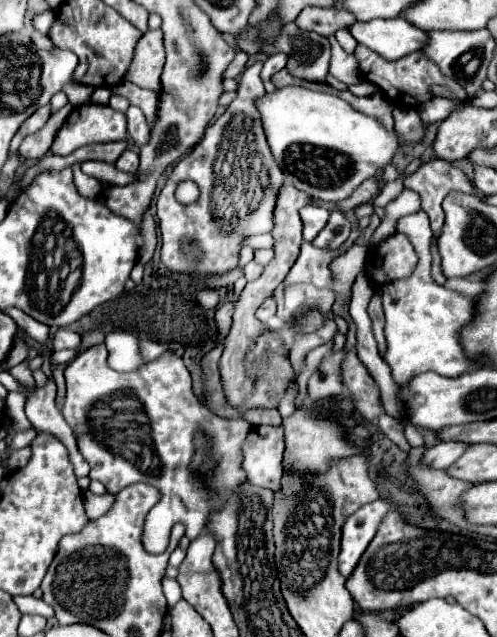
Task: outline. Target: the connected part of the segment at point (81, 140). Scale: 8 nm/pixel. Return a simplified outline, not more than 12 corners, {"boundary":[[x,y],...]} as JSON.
{"boundary":[[86,103],[70,111],[50,151],[126,139],[124,113]]}

